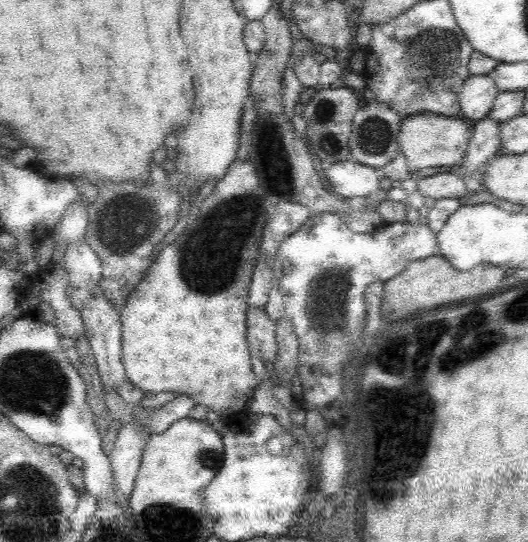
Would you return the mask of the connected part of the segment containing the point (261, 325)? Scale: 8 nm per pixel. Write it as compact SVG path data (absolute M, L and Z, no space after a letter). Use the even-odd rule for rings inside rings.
M249 306L247 309L247 342L252 359L275 361L278 351L275 322L263 308Z

